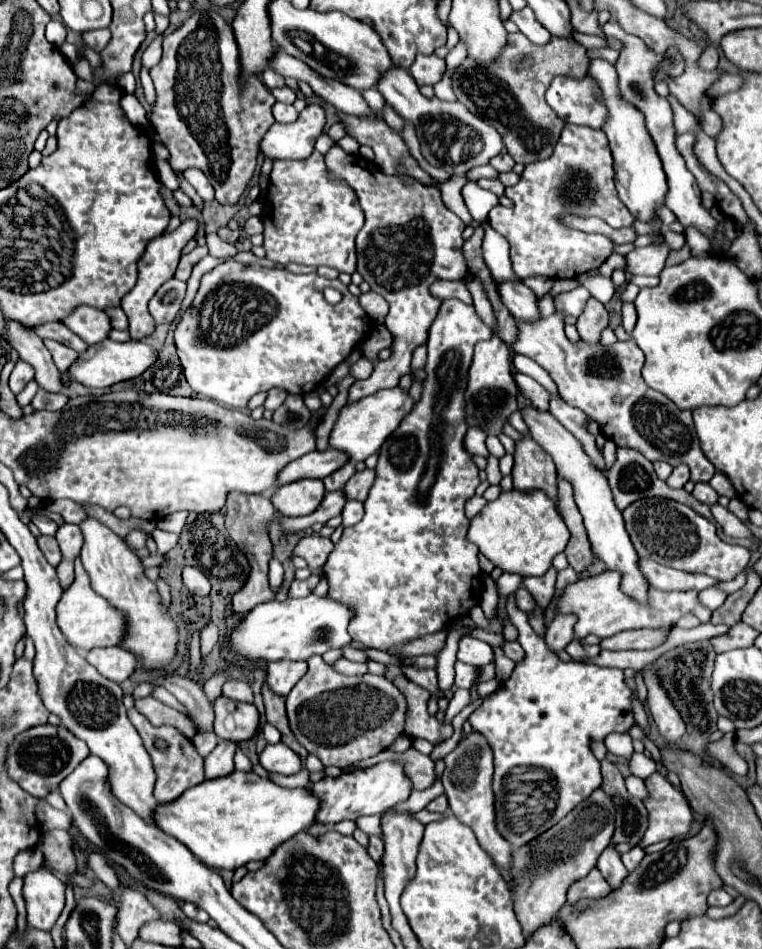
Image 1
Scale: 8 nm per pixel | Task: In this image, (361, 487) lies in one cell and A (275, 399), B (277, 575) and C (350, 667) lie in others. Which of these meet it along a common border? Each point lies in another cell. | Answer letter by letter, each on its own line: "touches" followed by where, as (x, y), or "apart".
A: apart
B: apart
C: apart

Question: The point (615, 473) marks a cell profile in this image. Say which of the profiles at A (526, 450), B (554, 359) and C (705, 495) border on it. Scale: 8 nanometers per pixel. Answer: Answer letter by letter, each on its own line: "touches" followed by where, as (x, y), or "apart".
A: apart
B: touches (637, 452)
C: touches (699, 501)

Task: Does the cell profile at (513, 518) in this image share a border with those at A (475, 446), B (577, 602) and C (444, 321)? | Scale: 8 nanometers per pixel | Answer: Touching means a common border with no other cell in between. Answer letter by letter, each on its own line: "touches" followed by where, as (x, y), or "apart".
A: apart
B: apart
C: touches (470, 540)

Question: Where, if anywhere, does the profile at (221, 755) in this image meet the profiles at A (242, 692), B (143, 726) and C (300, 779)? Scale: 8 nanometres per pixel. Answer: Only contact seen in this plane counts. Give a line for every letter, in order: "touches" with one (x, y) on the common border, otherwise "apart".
A: apart
B: touches (203, 769)
C: apart

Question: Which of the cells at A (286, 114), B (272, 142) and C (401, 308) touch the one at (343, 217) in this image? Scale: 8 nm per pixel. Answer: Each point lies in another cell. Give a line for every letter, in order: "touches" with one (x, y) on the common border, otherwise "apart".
A: apart
B: touches (294, 159)
C: touches (358, 203)

